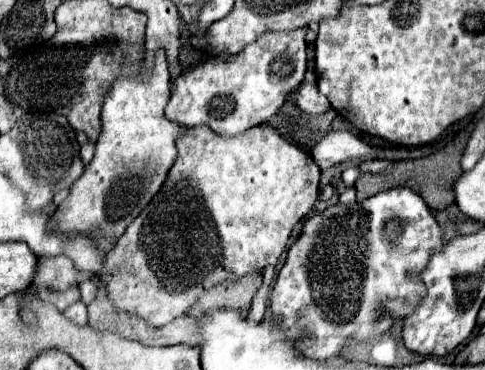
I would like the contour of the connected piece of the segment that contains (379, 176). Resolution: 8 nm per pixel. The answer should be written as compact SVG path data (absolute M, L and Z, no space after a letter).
M462 131L454 141L450 141L444 149L440 149L432 155L426 155L426 157L420 157L420 159L410 159L410 161L396 161L380 173L360 173L358 201L364 201L366 197L372 197L372 195L384 191L384 189L408 187L408 189L416 191L432 211L446 209L450 203L454 203L452 183L462 175L460 157L462 157L462 151L466 147L466 141L468 141L468 131Z

